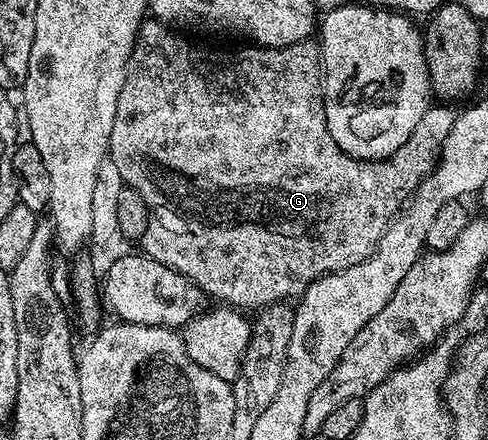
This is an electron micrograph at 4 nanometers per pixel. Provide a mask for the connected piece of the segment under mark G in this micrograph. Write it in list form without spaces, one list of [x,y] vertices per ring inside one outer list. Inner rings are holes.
[[[147,19],[142,22],[138,29],[138,37],[134,40],[134,46],[130,52],[130,58],[126,64],[126,74],[124,75],[124,83],[120,87],[120,99],[116,99],[116,119],[112,119],[112,135],[110,136],[110,148],[108,150],[108,159],[112,163],[116,163],[117,169],[120,170],[120,179],[123,186],[127,189],[135,189],[139,195],[146,200],[147,205],[157,207],[162,201],[162,192],[166,189],[165,173],[170,176],[170,189],[178,196],[178,201],[182,205],[190,204],[190,214],[187,217],[182,217],[182,213],[178,209],[166,209],[162,214],[157,214],[157,223],[151,224],[150,231],[142,236],[140,242],[141,252],[147,257],[151,257],[153,261],[164,263],[164,267],[168,267],[172,271],[176,271],[180,275],[184,275],[191,285],[197,287],[203,294],[206,293],[210,297],[215,297],[215,302],[225,303],[230,307],[237,307],[239,310],[257,311],[264,305],[272,305],[275,303],[286,303],[293,299],[301,298],[302,292],[310,286],[312,282],[318,277],[323,277],[325,273],[337,273],[339,269],[346,269],[349,265],[358,265],[362,261],[367,261],[375,249],[378,248],[378,240],[389,229],[391,221],[403,212],[404,206],[413,197],[414,192],[417,191],[418,185],[422,182],[429,173],[437,165],[439,157],[442,155],[442,144],[444,139],[448,139],[448,135],[454,126],[454,119],[456,116],[455,110],[450,110],[451,106],[446,103],[434,103],[427,109],[426,114],[420,119],[420,123],[416,123],[416,131],[412,131],[412,135],[408,135],[408,139],[390,158],[385,161],[360,161],[357,157],[350,157],[344,150],[342,150],[336,143],[336,139],[332,139],[332,131],[328,131],[328,119],[326,118],[326,99],[324,96],[324,74],[322,72],[322,58],[320,56],[320,45],[317,40],[307,39],[305,41],[297,41],[291,45],[285,45],[279,49],[271,49],[269,47],[249,47],[250,49],[238,49],[235,53],[230,53],[227,57],[209,57],[206,53],[201,53],[196,46],[190,41],[185,41],[169,24],[163,23],[157,19]]]

